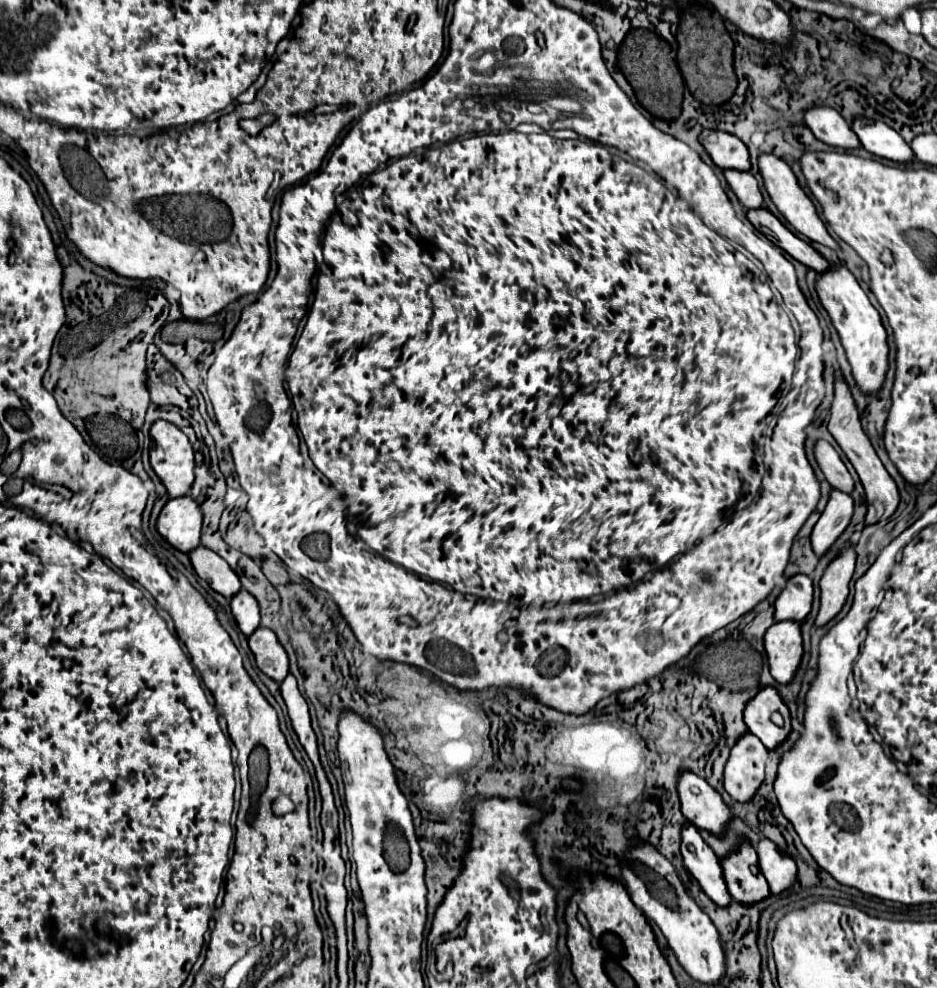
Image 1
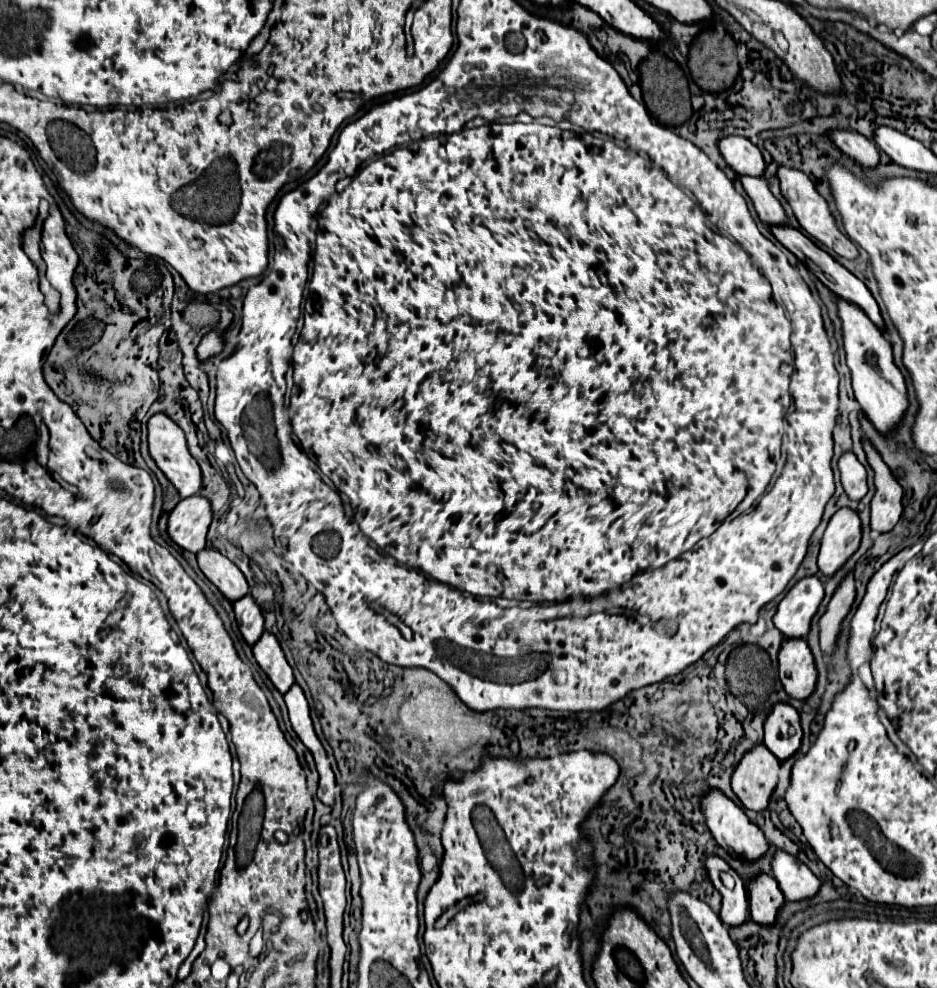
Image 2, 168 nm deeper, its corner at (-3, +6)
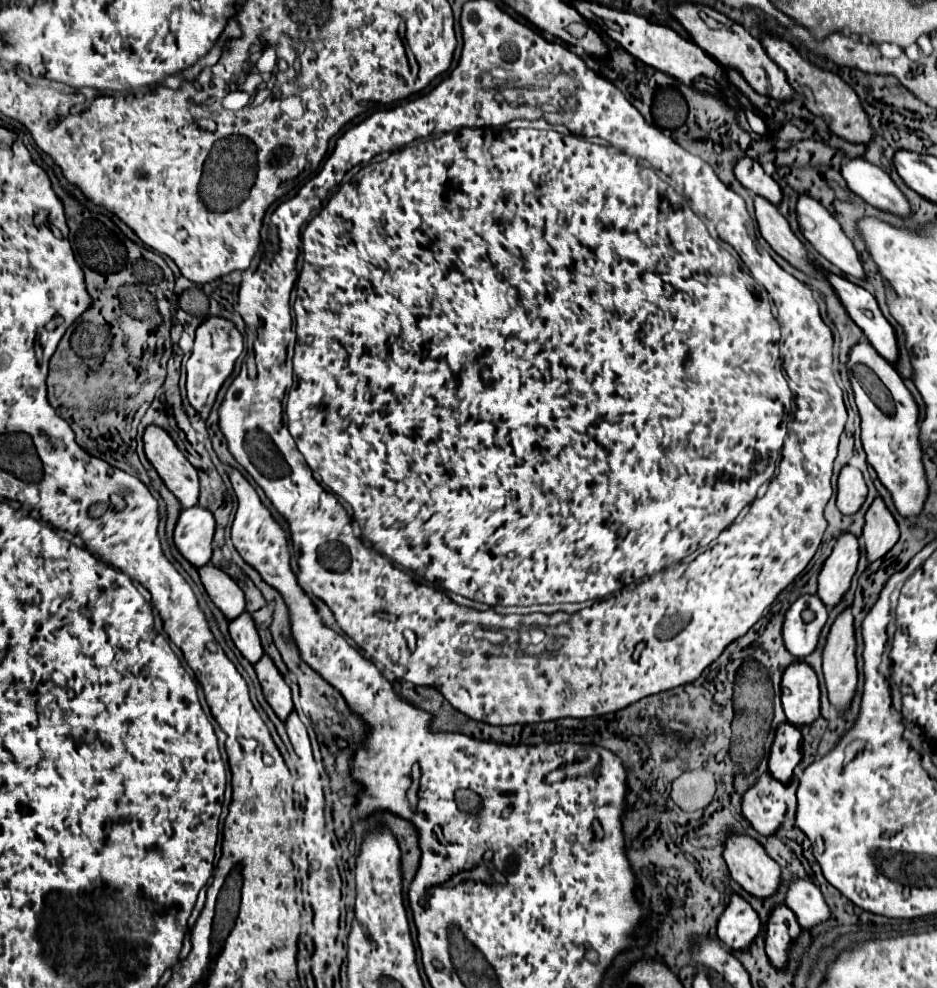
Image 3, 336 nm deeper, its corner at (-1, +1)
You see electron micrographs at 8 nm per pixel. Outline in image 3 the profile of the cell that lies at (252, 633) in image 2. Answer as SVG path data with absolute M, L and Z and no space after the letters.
M244 611L242 615L238 615L236 619L230 621L230 635L234 645L240 649L240 653L254 665L262 655L262 645L260 645L260 637L256 631L256 625L252 621L252 617Z

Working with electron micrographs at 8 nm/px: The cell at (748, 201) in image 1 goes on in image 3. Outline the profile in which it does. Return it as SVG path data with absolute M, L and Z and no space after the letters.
M760 195L754 197L754 207L756 207L758 229L760 229L762 237L770 243L770 247L780 257L784 257L788 263L792 263L794 267L804 271L806 275L816 275L812 259L808 257L800 239L792 233L788 221L780 215L778 207Z

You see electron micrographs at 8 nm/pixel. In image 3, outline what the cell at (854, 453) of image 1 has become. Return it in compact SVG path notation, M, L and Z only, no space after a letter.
M876 497L866 513L866 525L864 525L864 541L866 541L866 553L868 561L876 561L888 553L890 547L898 541L898 523L882 497Z

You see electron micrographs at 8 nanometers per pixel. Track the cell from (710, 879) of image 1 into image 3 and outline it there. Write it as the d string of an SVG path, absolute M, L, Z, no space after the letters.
M732 893L724 913L718 919L718 937L726 945L730 945L730 949L746 949L754 941L758 931L760 931L758 913L744 897Z

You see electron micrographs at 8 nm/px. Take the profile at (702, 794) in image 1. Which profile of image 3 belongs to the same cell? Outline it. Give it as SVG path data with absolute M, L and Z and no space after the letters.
M728 833L724 843L724 861L730 877L750 895L770 897L780 885L780 865L766 857L762 843L750 835Z

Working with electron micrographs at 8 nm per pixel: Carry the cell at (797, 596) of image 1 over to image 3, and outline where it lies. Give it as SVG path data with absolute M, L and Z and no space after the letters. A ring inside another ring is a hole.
M802 595L798 597L790 609L786 611L786 619L782 625L782 637L786 649L796 657L804 659L816 649L818 635L826 623L826 607L822 605L818 595ZM804 611L812 611L814 619L804 621Z

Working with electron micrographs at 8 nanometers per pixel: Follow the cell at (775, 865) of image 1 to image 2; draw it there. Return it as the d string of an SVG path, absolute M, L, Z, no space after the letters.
M776 850L774 854L772 872L780 890L790 902L810 900L818 894L822 886L822 882L810 872L806 864L802 864L794 856L788 856L786 852L780 852L780 850Z

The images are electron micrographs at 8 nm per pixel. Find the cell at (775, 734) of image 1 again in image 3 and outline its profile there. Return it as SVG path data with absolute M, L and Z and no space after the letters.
M788 721L776 727L776 737L770 747L768 769L774 779L788 783L794 767L802 759L802 735L798 727L792 727Z

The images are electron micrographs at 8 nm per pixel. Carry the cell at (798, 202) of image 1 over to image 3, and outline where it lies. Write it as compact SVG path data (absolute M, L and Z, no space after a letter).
M798 193L798 203L796 203L796 213L798 213L798 225L802 235L808 239L808 243L830 263L834 263L838 269L842 269L846 275L852 277L864 277L864 269L860 263L860 257L852 245L852 241L844 235L840 223L822 207L820 201L814 201L814 197L806 197L804 193Z

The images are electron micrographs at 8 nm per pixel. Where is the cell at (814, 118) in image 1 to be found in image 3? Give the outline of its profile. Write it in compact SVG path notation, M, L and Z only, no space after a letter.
M864 157L846 159L842 165L842 177L846 179L850 191L854 191L870 205L876 205L878 209L896 213L900 217L906 217L910 213L908 201L894 185L890 175Z

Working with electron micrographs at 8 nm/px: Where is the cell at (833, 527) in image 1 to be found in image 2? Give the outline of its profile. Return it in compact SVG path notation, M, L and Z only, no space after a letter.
M850 508L838 510L830 518L830 524L822 538L820 556L818 556L820 572L824 576L834 576L858 550L860 540L862 540L862 530L858 514Z

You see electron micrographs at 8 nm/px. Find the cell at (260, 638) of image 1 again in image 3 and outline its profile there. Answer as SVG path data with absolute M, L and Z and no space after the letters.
M262 655L262 659L254 665L258 681L264 689L264 697L268 699L268 703L272 705L272 709L276 711L276 715L286 721L288 713L294 709L292 705L292 693L290 687L286 683L286 679L282 677L282 673L276 669L274 661L268 655Z

